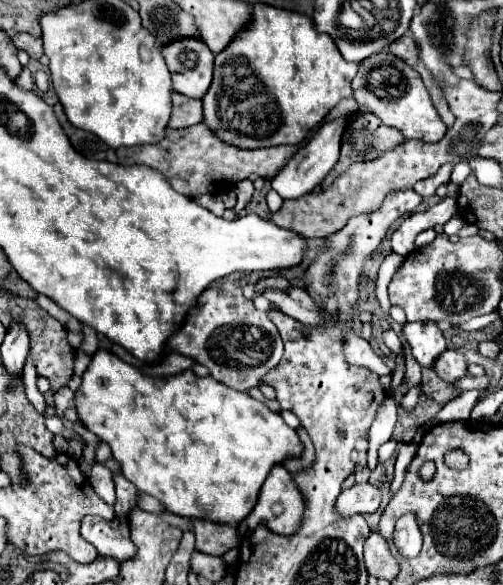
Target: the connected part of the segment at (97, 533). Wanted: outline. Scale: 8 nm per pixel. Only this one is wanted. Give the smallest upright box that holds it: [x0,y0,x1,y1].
[81,517,135,561]

